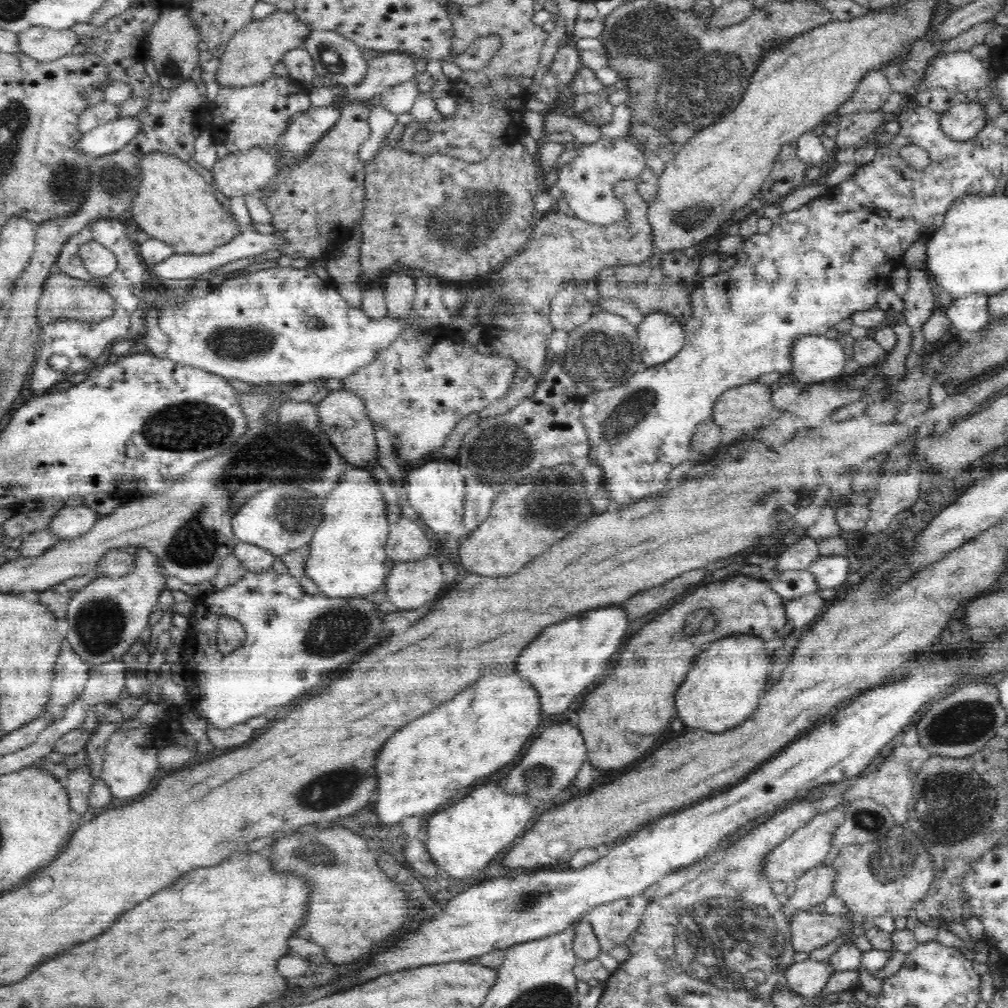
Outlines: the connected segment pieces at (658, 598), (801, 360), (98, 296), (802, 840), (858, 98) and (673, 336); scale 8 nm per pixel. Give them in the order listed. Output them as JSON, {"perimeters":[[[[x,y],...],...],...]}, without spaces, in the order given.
{"perimeters":[[[[700,568],[700,570],[692,570],[692,572],[686,572],[670,582],[666,582],[666,586],[658,586],[654,590],[648,590],[648,592],[642,592],[634,598],[630,598],[624,608],[626,608],[626,614],[630,614],[630,618],[636,618],[636,616],[642,616],[650,610],[656,610],[660,606],[664,606],[666,602],[674,600],[678,594],[686,592],[690,586],[698,584],[702,578],[706,576],[706,570]]],[[[802,336],[794,339],[788,378],[798,386],[842,377],[846,354],[838,338]]],[[[53,269],[44,284],[44,292],[38,302],[37,319],[40,326],[58,322],[58,320],[72,320],[76,326],[85,326],[112,316],[113,310],[114,300],[107,291],[95,283],[72,278]]],[[[839,805],[833,810],[826,810],[817,815],[808,825],[799,829],[792,837],[783,840],[778,846],[769,850],[765,856],[765,865],[762,867],[762,874],[770,881],[788,883],[797,879],[813,866],[823,863],[828,851],[831,850],[831,840],[836,834],[836,828],[844,822],[848,807]]],[[[881,70],[868,72],[857,84],[851,99],[840,105],[835,114],[844,116],[862,111],[878,111],[892,92],[894,90],[889,79]]],[[[650,312],[637,327],[642,362],[647,367],[664,364],[683,349],[686,334],[682,324],[666,312]]]]}

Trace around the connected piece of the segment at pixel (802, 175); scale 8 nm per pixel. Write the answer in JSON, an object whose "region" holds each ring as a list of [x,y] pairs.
{"region":[[[784,145],[762,183],[758,197],[766,204],[777,204],[787,194],[805,184],[810,175],[811,167],[800,160],[794,145]]]}

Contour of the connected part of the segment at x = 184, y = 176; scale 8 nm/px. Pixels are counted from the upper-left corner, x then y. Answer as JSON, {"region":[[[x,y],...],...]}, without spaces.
{"region":[[[152,152],[140,160],[140,171],[142,180],[138,186],[138,194],[127,216],[130,216],[138,229],[144,230],[149,237],[176,247],[180,252],[202,254],[212,252],[217,246],[234,240],[241,233],[240,223],[218,202],[214,197],[213,188],[188,163],[162,152]]]}

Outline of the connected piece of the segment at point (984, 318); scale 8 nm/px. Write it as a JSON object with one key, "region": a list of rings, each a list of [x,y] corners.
{"region":[[[970,294],[952,301],[952,305],[945,310],[945,315],[952,325],[954,334],[959,331],[980,331],[987,326],[990,319],[988,298],[990,296],[986,294]]]}

